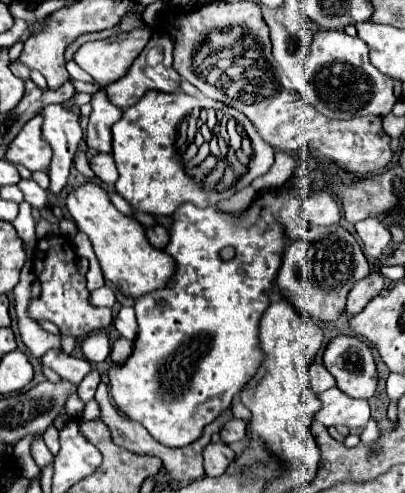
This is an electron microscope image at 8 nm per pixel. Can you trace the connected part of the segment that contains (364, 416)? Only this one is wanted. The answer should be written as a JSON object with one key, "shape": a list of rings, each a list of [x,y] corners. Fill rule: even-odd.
{"shape":[[[333,387],[317,395],[323,407],[315,413],[315,419],[325,427],[345,425],[349,429],[365,427],[369,421],[369,403],[365,399],[351,399],[341,389]]]}

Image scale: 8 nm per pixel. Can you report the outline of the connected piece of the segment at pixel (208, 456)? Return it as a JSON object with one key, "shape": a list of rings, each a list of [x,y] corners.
{"shape":[[[209,443],[203,451],[203,459],[205,459],[205,475],[219,477],[227,469],[227,465],[235,459],[235,453],[225,443]]]}

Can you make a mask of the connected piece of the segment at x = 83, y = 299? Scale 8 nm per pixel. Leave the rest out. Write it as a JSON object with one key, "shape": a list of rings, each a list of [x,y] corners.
{"shape":[[[63,235],[39,239],[33,255],[33,271],[41,281],[41,295],[29,301],[31,319],[51,321],[61,329],[63,335],[71,335],[75,339],[85,339],[87,335],[101,331],[113,323],[113,315],[109,307],[93,307],[89,303],[85,275],[75,271],[75,251],[71,239]]]}

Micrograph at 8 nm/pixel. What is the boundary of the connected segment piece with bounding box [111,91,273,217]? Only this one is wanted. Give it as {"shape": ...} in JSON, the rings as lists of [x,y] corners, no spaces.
{"shape":[[[151,91],[151,93],[145,93],[143,101],[125,109],[123,117],[111,127],[113,157],[115,157],[117,171],[119,171],[119,179],[115,183],[115,189],[135,211],[169,217],[183,203],[193,203],[197,207],[211,207],[223,199],[229,199],[237,191],[237,185],[239,185],[239,189],[247,187],[255,177],[267,173],[269,167],[273,165],[271,145],[267,145],[255,133],[253,125],[243,125],[247,137],[251,139],[251,147],[253,147],[249,171],[227,191],[207,191],[207,189],[199,187],[181,167],[177,149],[175,149],[177,127],[193,109],[207,109],[205,101],[199,97],[185,95],[183,91],[177,91],[177,93]]]}

